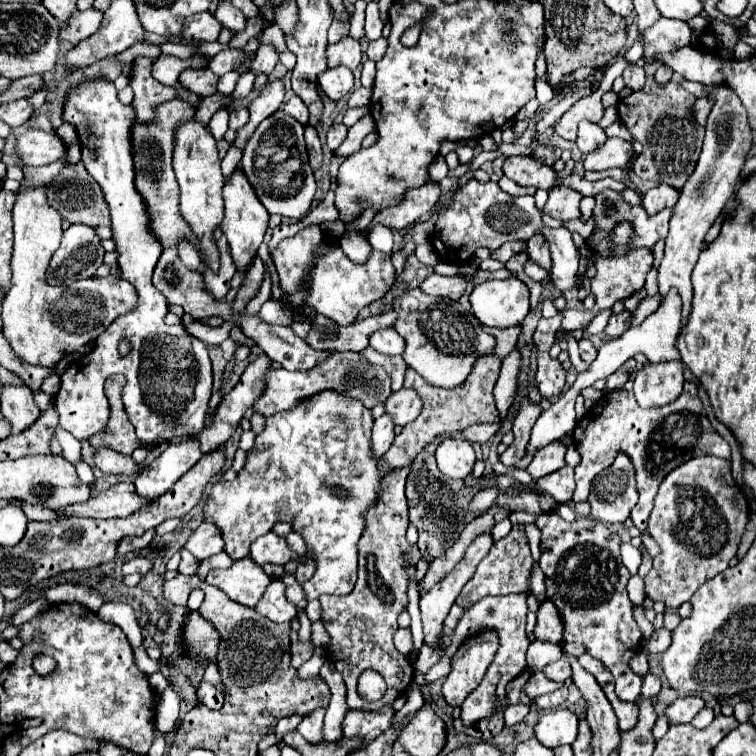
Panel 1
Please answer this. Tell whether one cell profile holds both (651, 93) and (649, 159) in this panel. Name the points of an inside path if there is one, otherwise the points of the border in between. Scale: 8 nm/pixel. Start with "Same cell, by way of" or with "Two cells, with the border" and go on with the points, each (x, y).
Same cell, by way of (651, 122)

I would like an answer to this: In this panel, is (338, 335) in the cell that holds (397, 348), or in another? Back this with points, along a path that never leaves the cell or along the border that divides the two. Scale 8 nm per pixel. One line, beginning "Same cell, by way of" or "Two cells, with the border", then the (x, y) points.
Two cells, with the border (370, 346), (370, 336), (372, 336), (373, 333), (376, 333), (379, 329), (392, 328)

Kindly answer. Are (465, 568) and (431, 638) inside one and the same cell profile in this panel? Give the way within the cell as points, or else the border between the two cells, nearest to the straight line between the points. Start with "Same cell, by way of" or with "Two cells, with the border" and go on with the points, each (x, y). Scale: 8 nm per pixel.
Same cell, by way of (450, 592), (428, 622)

